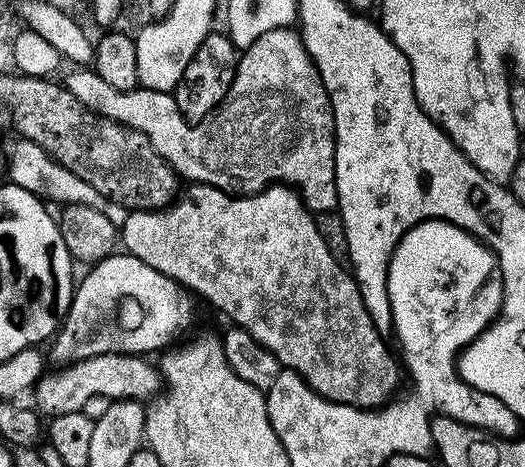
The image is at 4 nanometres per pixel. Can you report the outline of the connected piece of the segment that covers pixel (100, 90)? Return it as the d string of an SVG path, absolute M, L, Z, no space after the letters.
M281 27L280 29L272 29L268 33L264 33L264 37L256 37L256 41L252 41L252 45L245 48L239 54L238 68L234 74L234 80L228 89L228 93L222 98L222 104L210 115L206 116L205 119L201 119L199 123L189 123L189 121L182 118L182 114L178 112L178 106L171 92L145 89L117 91L112 89L112 85L108 85L108 81L104 81L104 77L97 75L93 69L74 69L74 72L67 79L64 79L64 85L72 93L72 97L76 97L76 101L80 101L88 110L95 111L97 115L104 115L107 119L115 119L117 123L123 123L126 127L131 127L140 133L144 133L157 155L165 163L169 163L183 180L190 179L186 181L189 181L191 184L205 183L208 187L214 187L226 195L233 195L235 197L256 195L259 191L264 191L271 185L285 185L293 187L298 192L303 203L310 208L311 212L332 211L338 206L338 194L336 193L336 181L334 180L334 115L330 112L330 98L326 95L322 79L314 68L314 63L310 59L309 53L304 49L302 36L297 30L290 27Z

